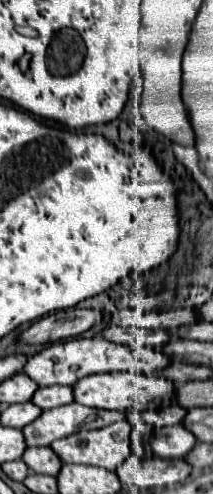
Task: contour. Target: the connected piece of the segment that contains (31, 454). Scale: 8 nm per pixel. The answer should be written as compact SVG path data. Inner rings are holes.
M29 447L25 451L23 461L27 463L27 467L31 467L31 471L53 477L57 477L63 467L63 461L51 447Z

